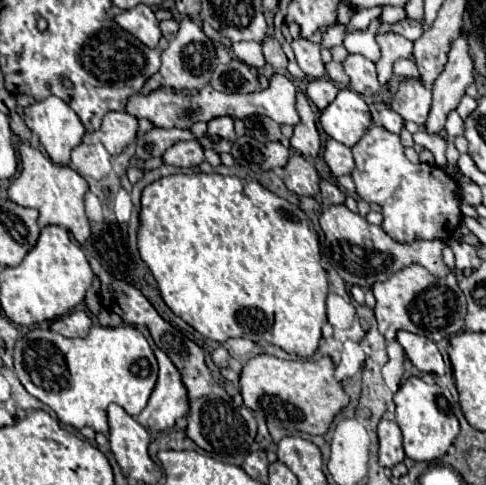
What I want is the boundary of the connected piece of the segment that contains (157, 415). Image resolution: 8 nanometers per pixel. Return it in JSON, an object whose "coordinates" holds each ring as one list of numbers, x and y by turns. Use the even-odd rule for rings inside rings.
{"coordinates":[[154,350,160,366,158,384,146,404,146,408,140,412,138,422,148,432,162,432,166,428,172,428,178,418,186,416,190,412,190,400,188,390,182,382,182,376,174,362,168,358,166,352]]}

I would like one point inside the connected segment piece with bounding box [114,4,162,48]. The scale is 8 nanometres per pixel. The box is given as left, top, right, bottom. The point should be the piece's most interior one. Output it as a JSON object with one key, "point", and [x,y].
{"point":[140,21]}

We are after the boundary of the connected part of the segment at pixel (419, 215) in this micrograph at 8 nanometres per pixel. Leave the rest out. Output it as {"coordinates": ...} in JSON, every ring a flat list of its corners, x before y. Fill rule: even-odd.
{"coordinates":[[370,126,362,140,352,146,352,154,356,160,356,168,352,172,352,180,356,184,356,194,366,202,376,202,382,206,384,222,390,222,390,230,386,230,394,240,446,240,454,234,458,228,462,216,460,216,460,188,458,182,454,182,442,168,430,166,430,164,412,164,404,156,404,146,400,144,400,136,388,132,382,126]]}

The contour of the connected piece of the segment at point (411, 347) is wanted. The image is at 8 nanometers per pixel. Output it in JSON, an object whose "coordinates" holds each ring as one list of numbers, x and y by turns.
{"coordinates":[[404,330,398,332,396,340,402,344,406,356,412,360,412,364,420,372,430,372,436,376,444,374,444,360,442,360,438,346,434,344,434,340,422,336,422,334,412,334,412,332,404,332]]}

